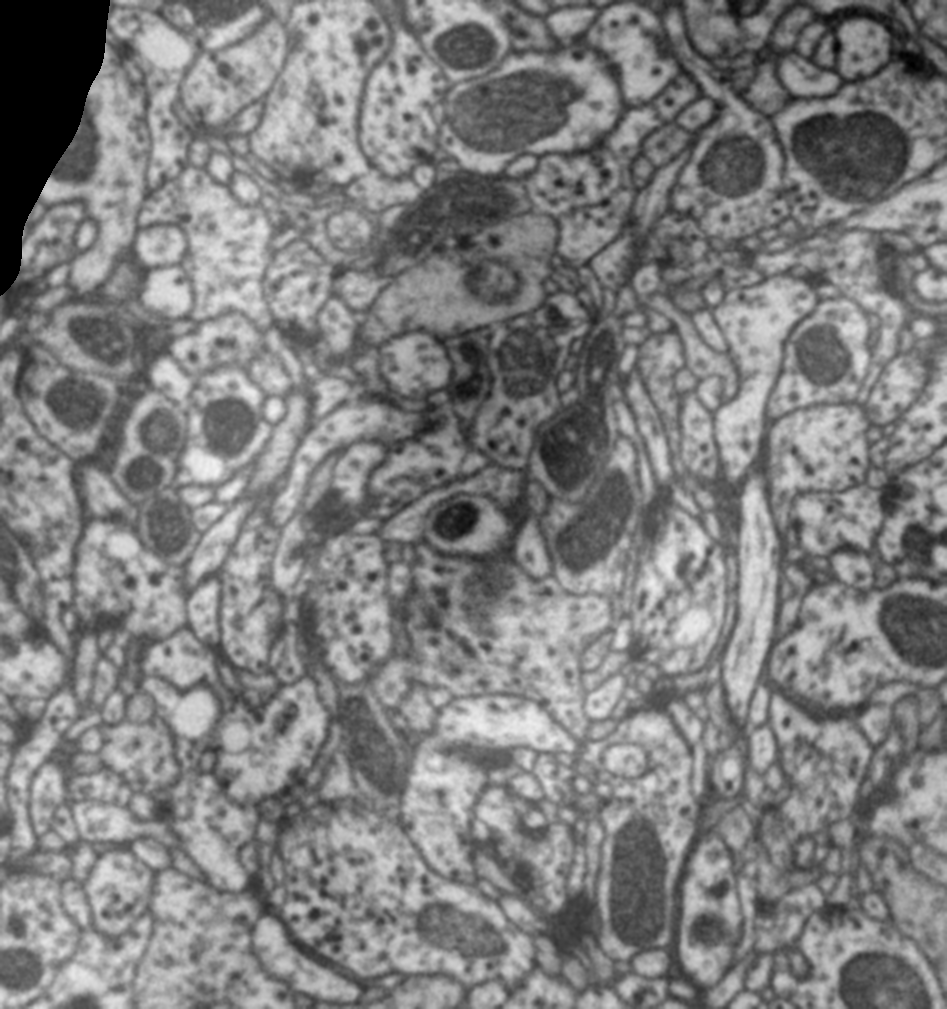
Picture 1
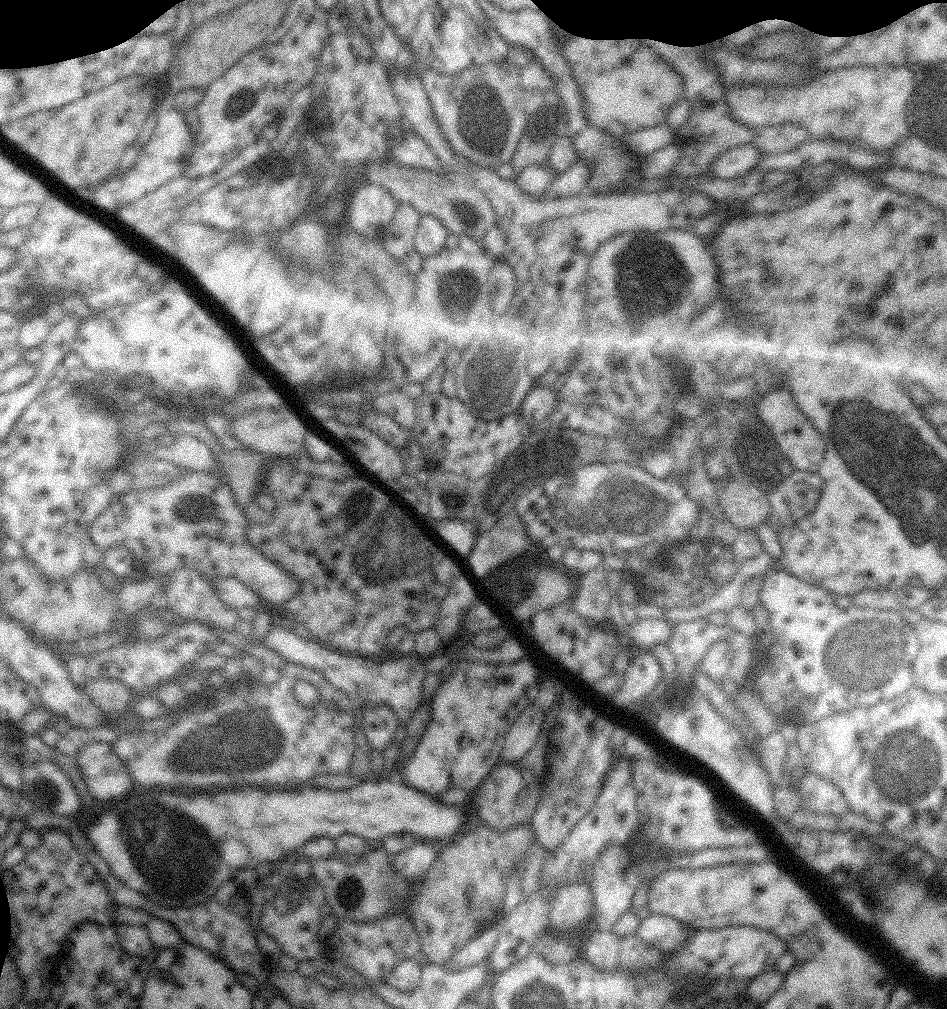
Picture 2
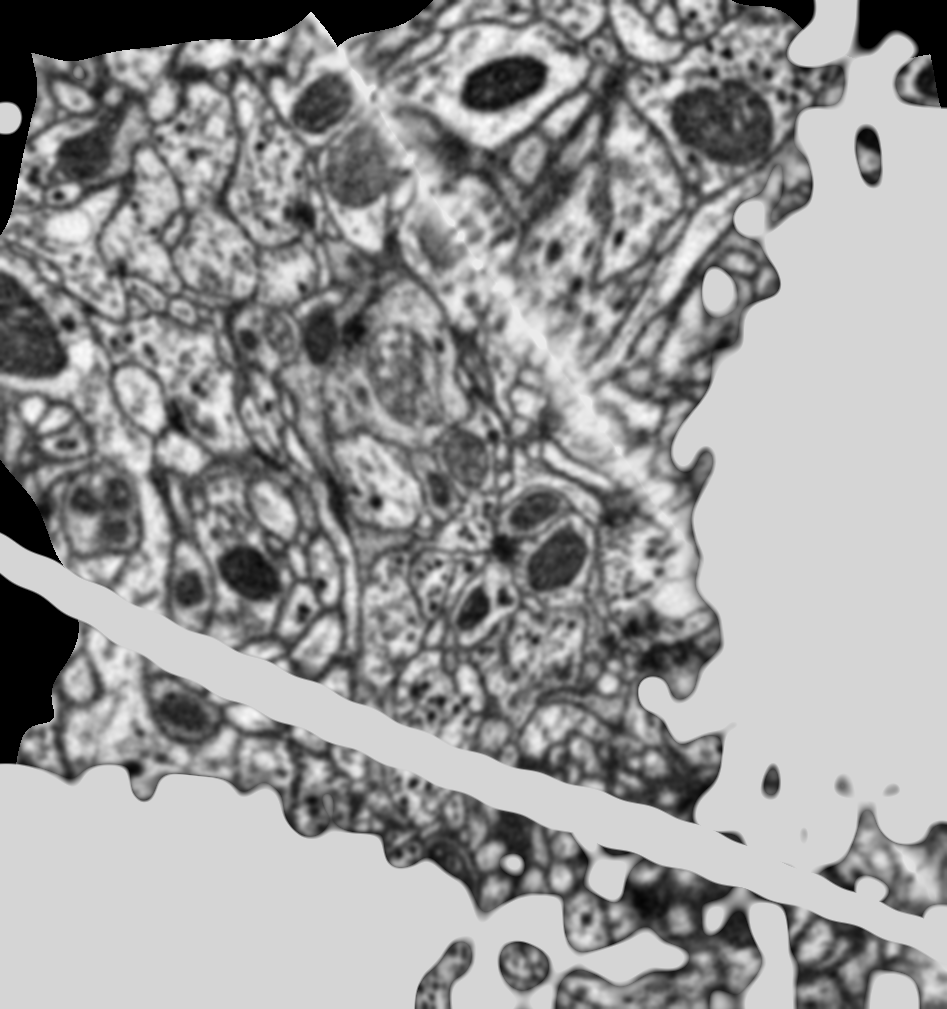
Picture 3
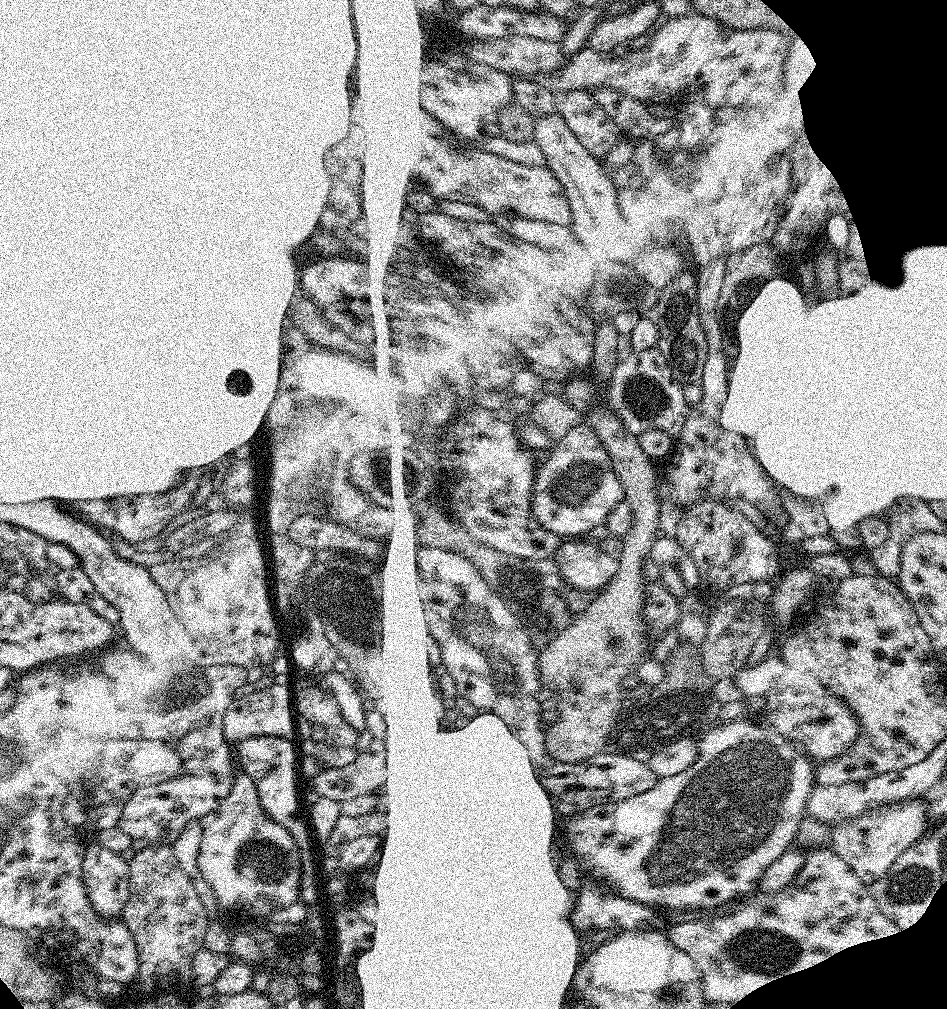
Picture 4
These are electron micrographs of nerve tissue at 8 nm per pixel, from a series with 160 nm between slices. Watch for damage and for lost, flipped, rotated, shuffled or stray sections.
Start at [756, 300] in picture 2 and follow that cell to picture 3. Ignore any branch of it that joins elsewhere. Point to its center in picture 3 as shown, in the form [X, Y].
[199, 148]

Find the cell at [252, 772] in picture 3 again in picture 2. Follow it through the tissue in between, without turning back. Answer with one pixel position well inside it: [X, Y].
[273, 306]

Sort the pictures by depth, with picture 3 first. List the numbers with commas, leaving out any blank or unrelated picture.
3, 1, 4, 2

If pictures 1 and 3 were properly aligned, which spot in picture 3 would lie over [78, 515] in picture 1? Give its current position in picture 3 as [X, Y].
[81, 730]

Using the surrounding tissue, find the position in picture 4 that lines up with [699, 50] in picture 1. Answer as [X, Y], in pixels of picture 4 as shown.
[626, 941]

